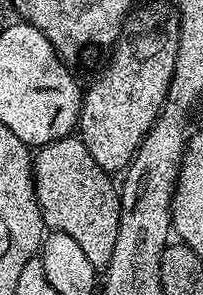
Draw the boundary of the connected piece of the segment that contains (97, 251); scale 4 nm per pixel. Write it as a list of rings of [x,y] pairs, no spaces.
[[[71,134],[43,144],[33,153],[32,167],[34,170],[34,189],[40,206],[43,225],[47,229],[68,234],[84,249],[88,262],[99,270],[105,269],[112,258],[112,246],[116,246],[116,230],[120,230],[120,202],[122,197],[119,189],[112,181],[111,173],[96,166],[96,158],[88,154],[88,146],[77,135]]]

